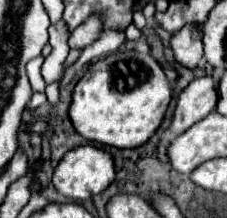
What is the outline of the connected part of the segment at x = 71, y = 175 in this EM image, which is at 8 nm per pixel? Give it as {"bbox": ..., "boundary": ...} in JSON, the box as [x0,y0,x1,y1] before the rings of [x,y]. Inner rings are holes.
{"bbox":[54,144,114,202],"boundary":[[[84,144],[84,146],[78,146],[78,148],[72,148],[68,150],[62,160],[58,162],[56,170],[54,170],[54,186],[56,190],[70,198],[70,200],[76,200],[76,202],[82,202],[82,200],[90,200],[94,198],[96,194],[104,192],[114,180],[114,162],[112,162],[112,156],[92,144]]]}

